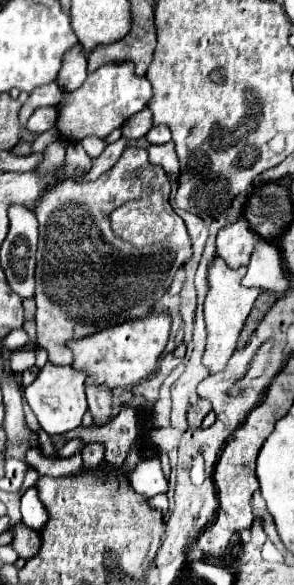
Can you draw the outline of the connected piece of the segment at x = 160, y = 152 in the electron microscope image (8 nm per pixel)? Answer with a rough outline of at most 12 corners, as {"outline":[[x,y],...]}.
{"outline":[[175,143],[149,145],[149,161],[179,175]]}

